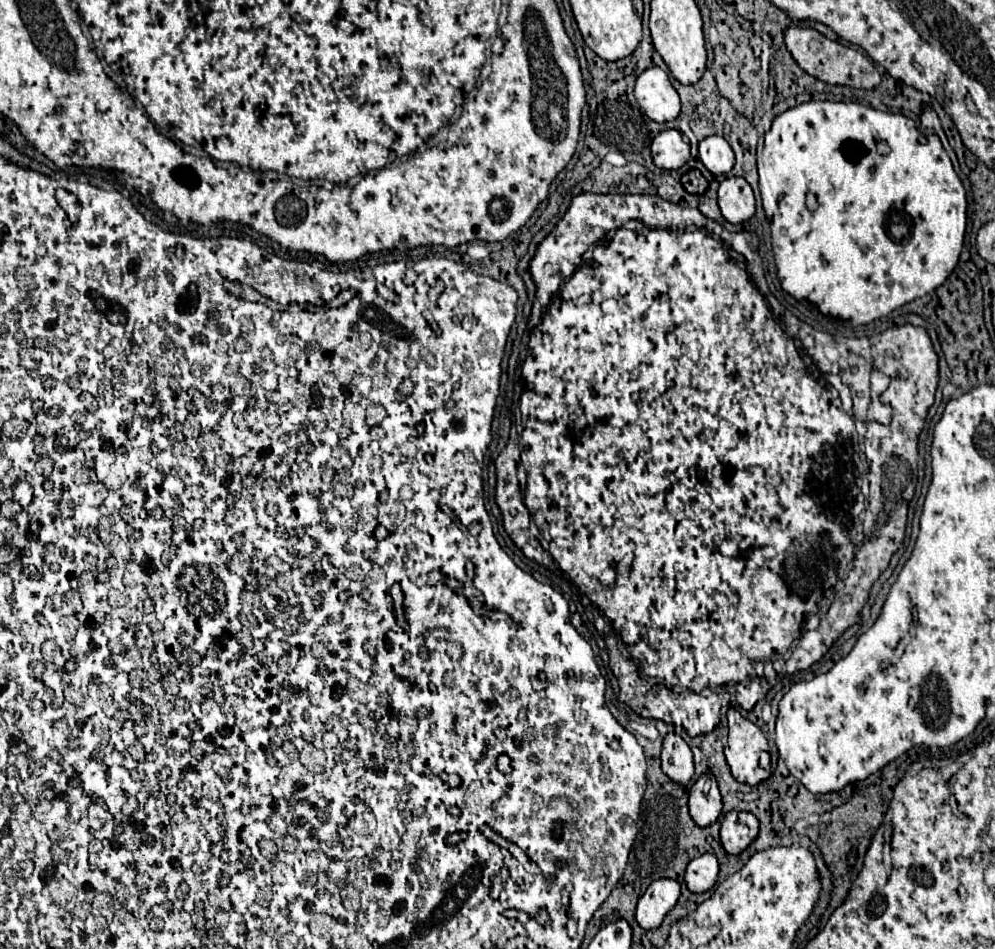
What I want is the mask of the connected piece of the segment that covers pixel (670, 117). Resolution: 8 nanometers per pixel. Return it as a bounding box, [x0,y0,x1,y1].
[634,67,680,123]

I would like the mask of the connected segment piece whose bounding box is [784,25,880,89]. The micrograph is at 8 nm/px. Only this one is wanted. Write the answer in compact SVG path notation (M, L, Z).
M786 27L784 29L784 43L792 57L798 61L798 65L810 73L812 77L830 83L830 85L846 85L846 87L856 87L856 89L874 89L880 85L880 73L876 67L868 61L866 55L852 47L844 47L838 41L832 41L818 33L812 27Z

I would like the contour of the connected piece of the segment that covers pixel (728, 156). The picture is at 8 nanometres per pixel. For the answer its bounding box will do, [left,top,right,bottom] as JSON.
[700,135,734,175]

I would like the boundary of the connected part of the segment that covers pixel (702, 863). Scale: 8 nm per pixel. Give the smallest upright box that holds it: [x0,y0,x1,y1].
[684,853,718,893]

